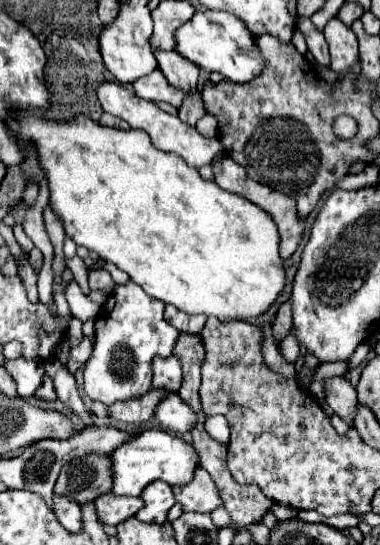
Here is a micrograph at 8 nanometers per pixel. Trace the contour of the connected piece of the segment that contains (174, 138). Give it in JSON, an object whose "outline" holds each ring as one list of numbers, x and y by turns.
{"outline":[[103,83,99,89,97,89,97,95,99,95,99,101,103,105,103,109,123,121,129,123,131,129,143,129,149,137,151,137,151,143,159,149,159,151,167,151,167,153,177,153,181,155,187,165,191,165,193,169,199,169,203,165,209,165,217,153,221,153,224,148,221,141,217,139,207,139,203,137,195,127,183,123,177,115,169,115,165,113,163,109,159,109,155,103,147,101,147,99,141,99,137,97,133,91,129,91,125,85,119,85,119,83]]}

